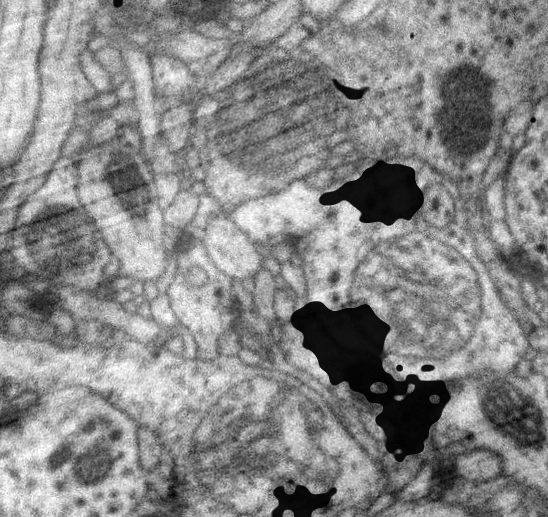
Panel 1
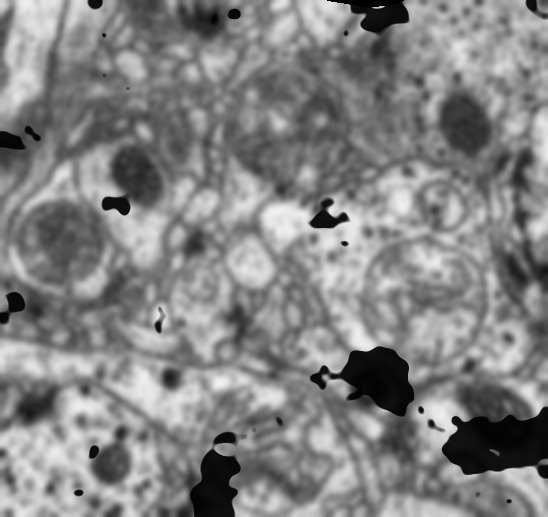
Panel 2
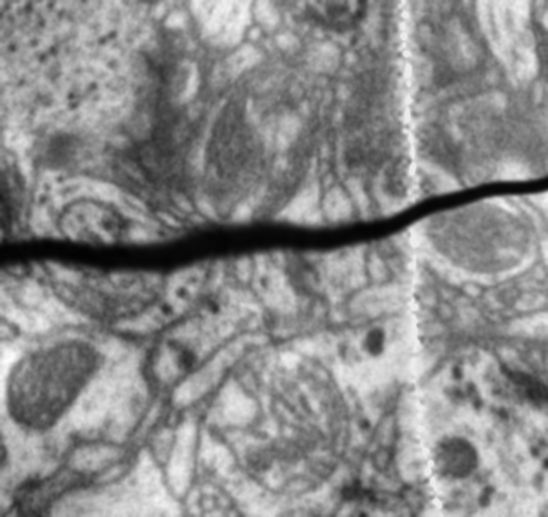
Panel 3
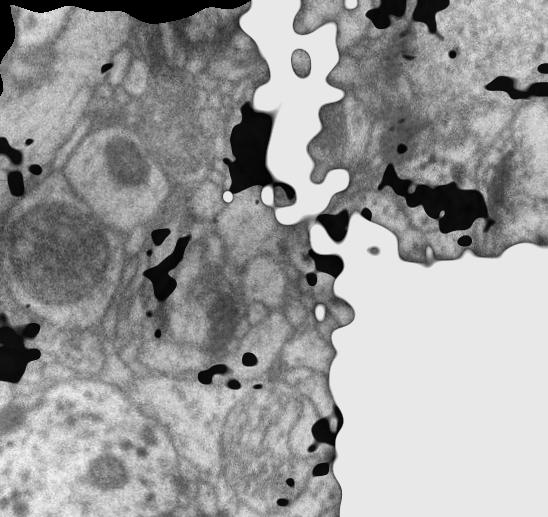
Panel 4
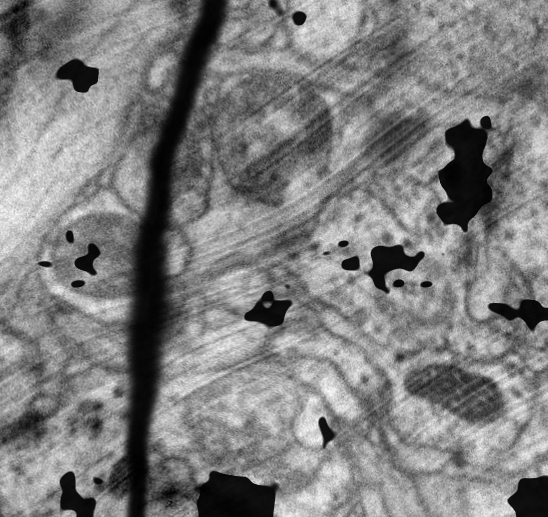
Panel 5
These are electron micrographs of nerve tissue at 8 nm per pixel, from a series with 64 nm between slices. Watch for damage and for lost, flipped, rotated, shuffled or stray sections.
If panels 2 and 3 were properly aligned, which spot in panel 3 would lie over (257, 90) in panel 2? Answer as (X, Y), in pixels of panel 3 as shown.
(292, 87)

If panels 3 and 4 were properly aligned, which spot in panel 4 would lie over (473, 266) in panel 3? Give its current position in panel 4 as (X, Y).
(69, 295)

